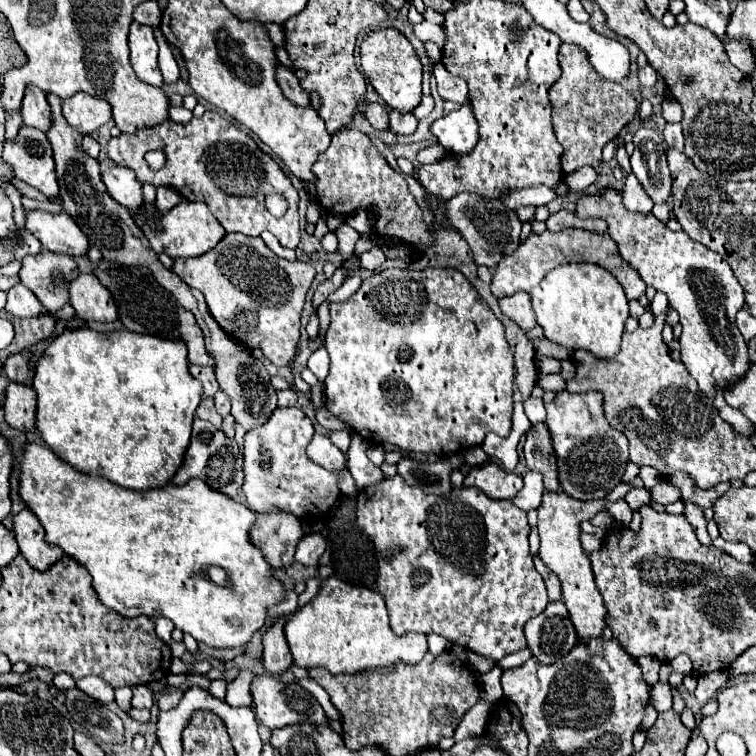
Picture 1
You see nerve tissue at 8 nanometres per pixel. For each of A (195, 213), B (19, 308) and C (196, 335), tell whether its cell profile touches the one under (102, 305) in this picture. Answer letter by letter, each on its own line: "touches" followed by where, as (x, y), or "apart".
A: apart
B: apart
C: touches (110, 293)

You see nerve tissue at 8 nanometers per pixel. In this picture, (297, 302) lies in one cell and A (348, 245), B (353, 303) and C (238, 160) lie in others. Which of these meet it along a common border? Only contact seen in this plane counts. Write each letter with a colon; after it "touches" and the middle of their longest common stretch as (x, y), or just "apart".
A: apart
B: apart
C: touches (243, 233)

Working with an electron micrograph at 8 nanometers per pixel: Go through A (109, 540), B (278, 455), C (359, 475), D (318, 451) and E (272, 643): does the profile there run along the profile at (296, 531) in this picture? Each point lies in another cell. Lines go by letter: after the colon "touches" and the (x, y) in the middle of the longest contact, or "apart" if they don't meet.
A: touches (259, 545)
B: touches (282, 513)
C: apart
D: apart
E: apart

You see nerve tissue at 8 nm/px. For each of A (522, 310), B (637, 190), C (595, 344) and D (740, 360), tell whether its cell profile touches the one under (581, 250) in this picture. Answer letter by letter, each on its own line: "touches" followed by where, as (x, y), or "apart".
A: touches (514, 293)
B: apart
C: touches (586, 262)
D: touches (626, 259)

